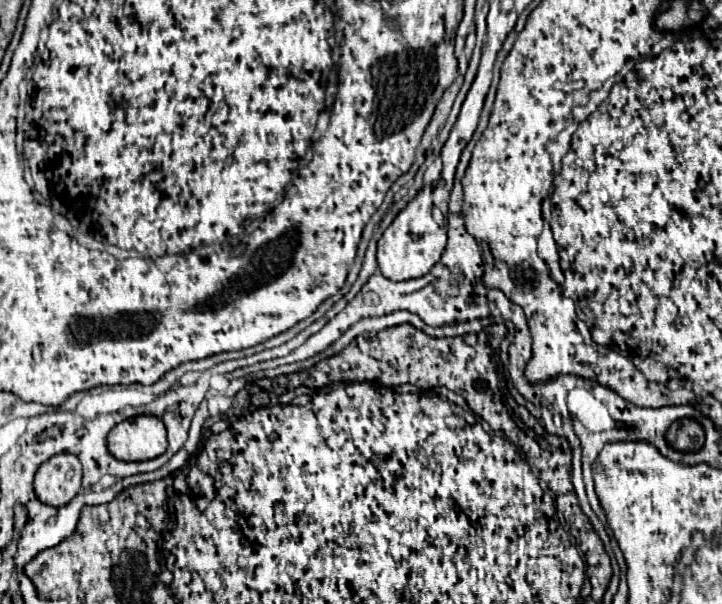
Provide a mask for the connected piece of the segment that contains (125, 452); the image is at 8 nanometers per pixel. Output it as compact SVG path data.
M134 416L116 424L108 434L112 456L126 462L152 460L168 448L166 428L158 416Z

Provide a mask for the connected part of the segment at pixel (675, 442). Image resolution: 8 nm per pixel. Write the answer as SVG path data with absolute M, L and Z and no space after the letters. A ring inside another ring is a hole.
M680 418L670 426L666 440L676 450L700 450L704 444L704 428L692 418Z

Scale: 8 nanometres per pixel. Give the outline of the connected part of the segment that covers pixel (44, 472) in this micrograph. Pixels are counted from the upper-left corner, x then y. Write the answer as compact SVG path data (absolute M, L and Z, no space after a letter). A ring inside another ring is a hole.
M60 452L40 464L34 478L34 490L42 502L66 506L80 492L80 482L80 460L70 452Z

